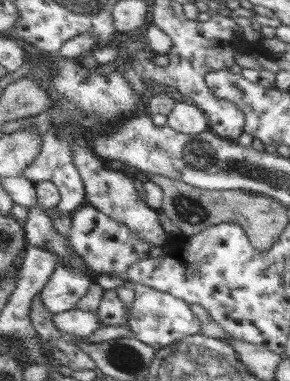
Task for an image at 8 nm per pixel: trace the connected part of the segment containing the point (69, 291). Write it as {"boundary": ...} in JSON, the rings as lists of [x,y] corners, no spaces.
{"boundary":[[[59,266],[42,291],[47,307],[57,315],[78,308],[78,303],[90,293],[95,279],[74,266]]]}

